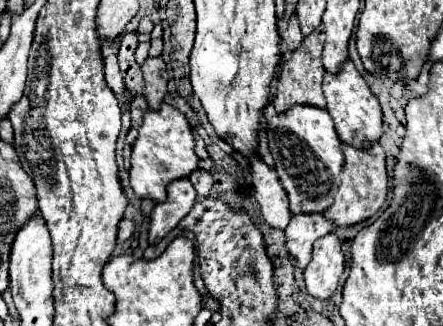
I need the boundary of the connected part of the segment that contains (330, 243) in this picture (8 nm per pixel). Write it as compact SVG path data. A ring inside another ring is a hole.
M335 234L319 238L313 246L313 260L303 272L307 292L319 300L331 298L337 290L343 270L345 254L341 250L341 238L337 238Z

